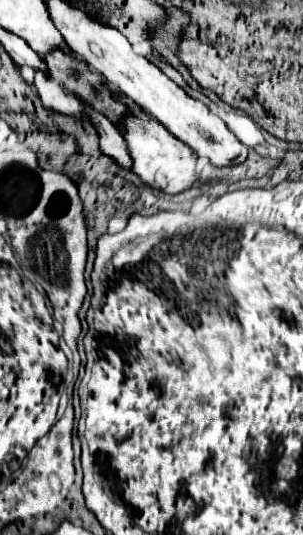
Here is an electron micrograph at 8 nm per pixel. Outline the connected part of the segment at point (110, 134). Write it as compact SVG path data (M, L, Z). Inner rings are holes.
M95 116L95 120L99 120L97 132L101 136L101 152L107 154L109 158L113 158L123 170L131 170L133 158L129 156L125 138L119 134L119 130L111 122L105 120L105 116Z

